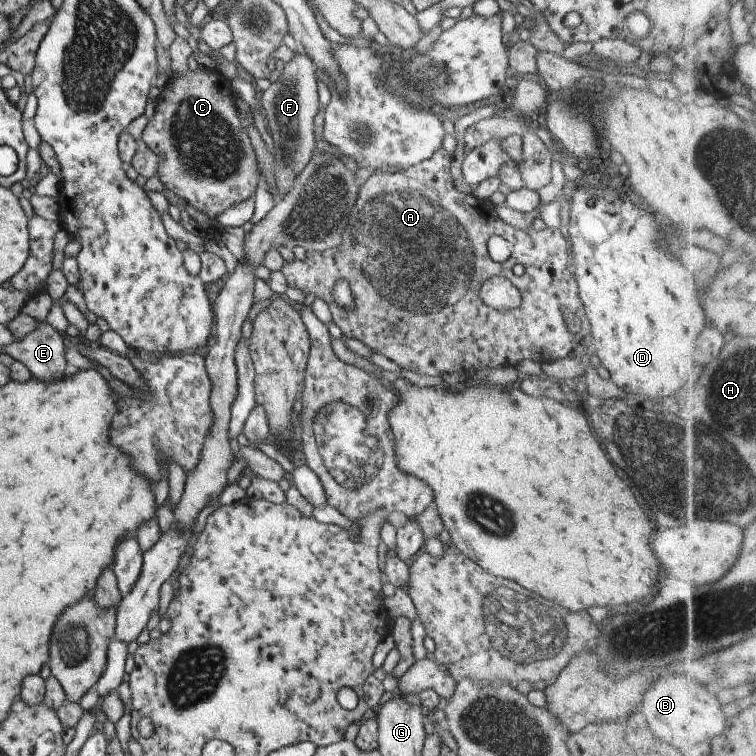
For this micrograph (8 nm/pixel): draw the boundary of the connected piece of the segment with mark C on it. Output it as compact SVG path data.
M199 66L195 70L174 75L162 88L155 114L143 130L141 139L159 158L157 176L162 184L186 200L196 210L217 221L227 208L252 198L262 175L247 128L239 117L231 81L216 68Z

